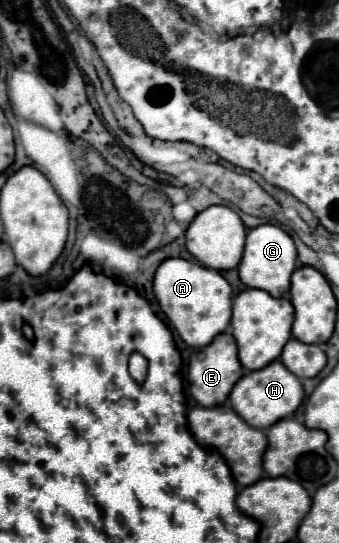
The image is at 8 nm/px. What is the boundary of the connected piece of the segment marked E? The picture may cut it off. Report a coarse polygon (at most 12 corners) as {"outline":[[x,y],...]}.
{"outline":[[220,333],[190,357],[192,397],[222,405],[244,375],[236,339]]}

